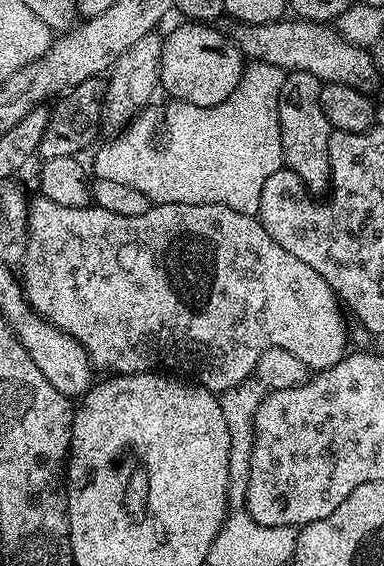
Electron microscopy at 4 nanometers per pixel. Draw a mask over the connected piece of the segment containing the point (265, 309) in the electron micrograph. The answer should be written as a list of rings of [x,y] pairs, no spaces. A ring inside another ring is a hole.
[[[39,195],[37,199],[29,201],[26,253],[22,255],[20,265],[23,293],[27,302],[34,307],[37,316],[42,316],[59,331],[76,338],[76,342],[84,346],[95,369],[107,368],[107,373],[124,376],[130,376],[134,372],[173,370],[175,373],[193,378],[209,392],[221,394],[232,390],[232,386],[240,386],[240,382],[251,379],[258,367],[258,359],[266,350],[273,348],[288,350],[296,354],[296,358],[300,358],[300,362],[304,362],[310,370],[331,368],[348,355],[346,328],[338,317],[340,301],[328,286],[328,282],[324,282],[324,278],[316,274],[316,270],[312,270],[308,262],[300,262],[296,254],[288,254],[288,250],[284,250],[280,242],[272,239],[268,230],[264,230],[264,226],[255,217],[240,214],[227,204],[154,204],[144,214],[125,216],[112,214],[112,210],[104,210],[97,206],[84,208],[60,206],[60,202],[52,202],[44,195]]]

